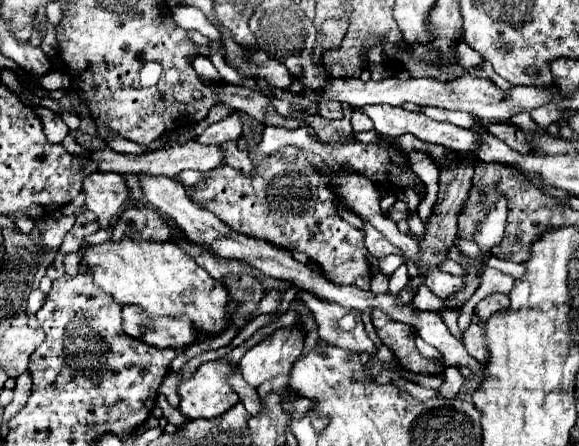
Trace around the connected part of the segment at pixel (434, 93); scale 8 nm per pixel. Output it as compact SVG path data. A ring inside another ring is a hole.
M462 76L462 80L454 80L454 84L438 84L438 80L398 80L398 78L388 78L380 82L362 82L360 78L350 78L350 80L330 80L330 96L334 100L344 100L350 106L366 106L366 104L392 104L392 106L402 106L404 102L414 102L418 106L438 106L446 110L464 110L468 114L474 114L482 122L490 120L510 120L514 114L514 108L524 108L532 110L538 108L538 104L546 104L550 96L556 96L558 90L556 86L552 90L544 88L534 88L534 86L512 86L508 94L504 94L494 82L490 80L478 80L470 76Z

